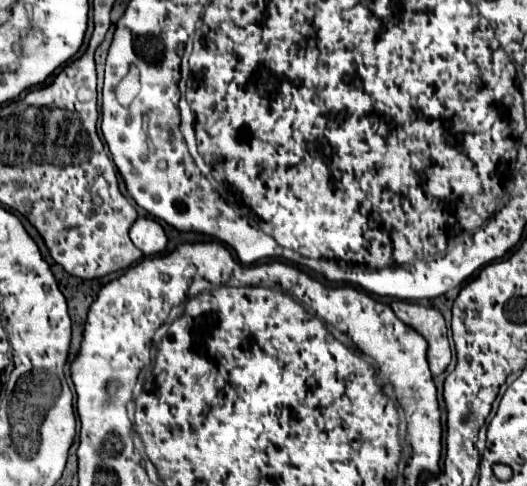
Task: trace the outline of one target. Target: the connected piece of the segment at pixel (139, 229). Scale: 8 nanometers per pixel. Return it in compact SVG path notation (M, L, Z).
M138 218L138 222L130 230L130 238L146 256L162 254L168 246L168 236L164 228L152 218Z

